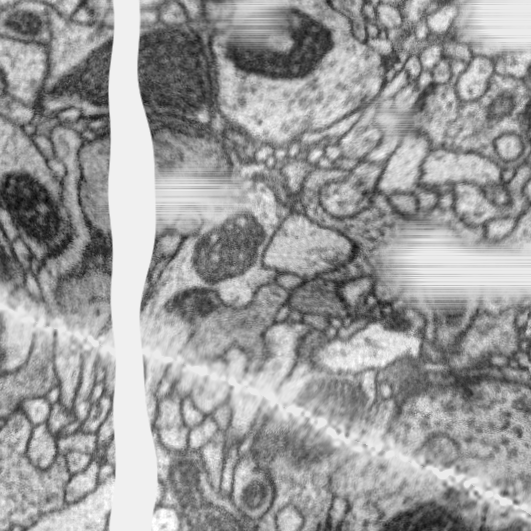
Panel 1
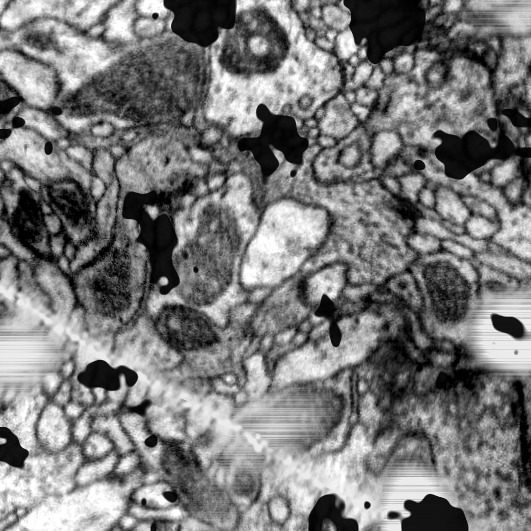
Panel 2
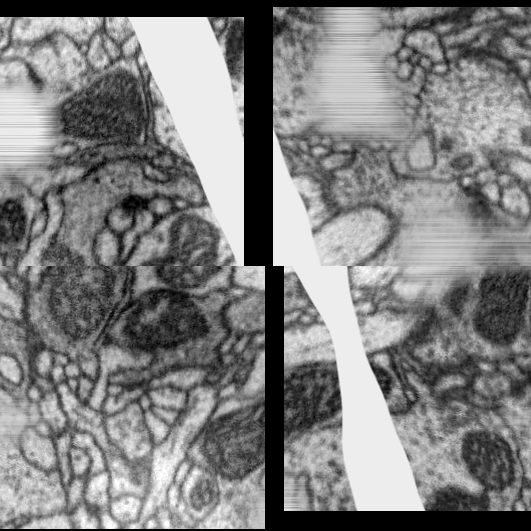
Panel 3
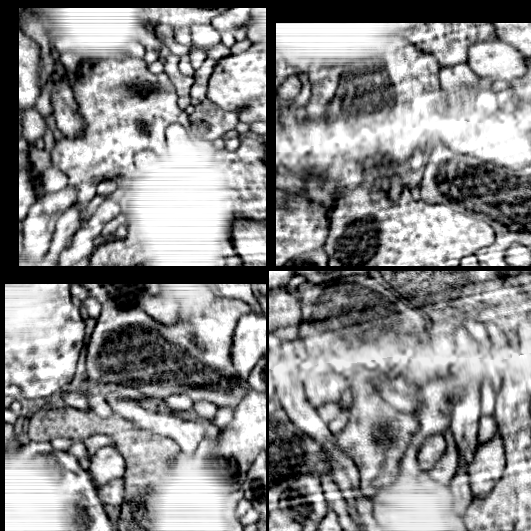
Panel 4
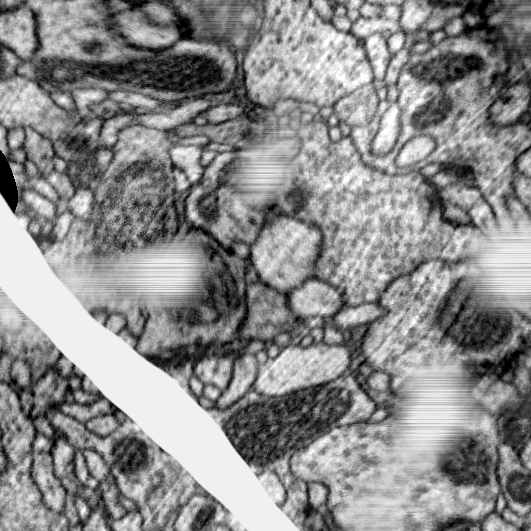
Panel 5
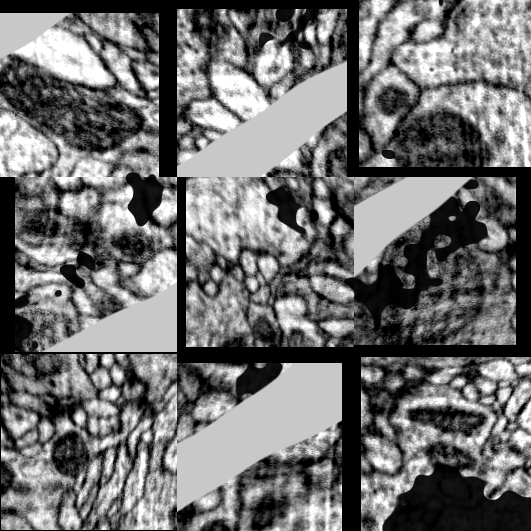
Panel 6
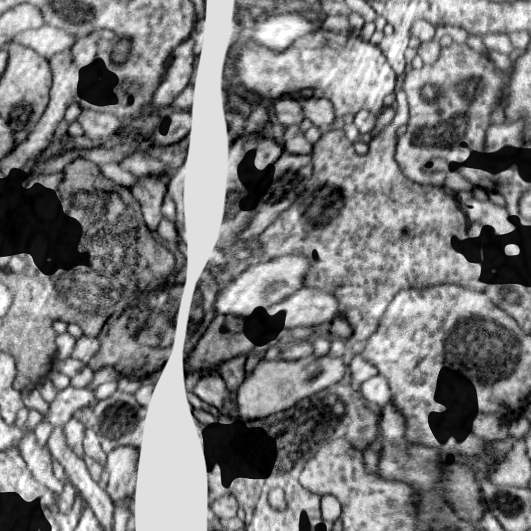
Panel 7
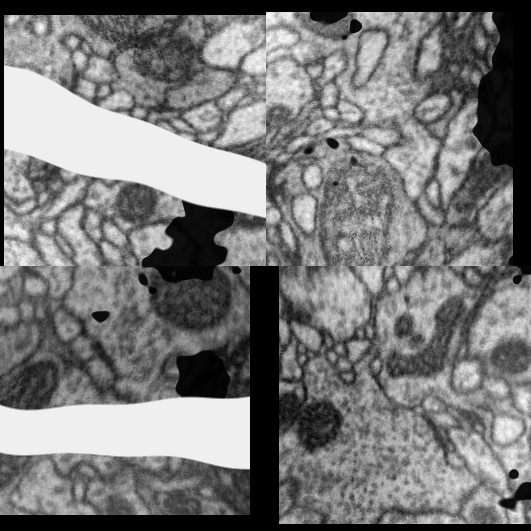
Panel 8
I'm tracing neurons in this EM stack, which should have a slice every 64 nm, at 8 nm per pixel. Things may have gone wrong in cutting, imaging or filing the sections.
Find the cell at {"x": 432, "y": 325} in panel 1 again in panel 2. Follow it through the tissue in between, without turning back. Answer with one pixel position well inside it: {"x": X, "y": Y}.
{"x": 404, "y": 287}

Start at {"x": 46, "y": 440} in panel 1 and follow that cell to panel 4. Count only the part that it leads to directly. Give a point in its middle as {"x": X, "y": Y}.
{"x": 489, "y": 462}

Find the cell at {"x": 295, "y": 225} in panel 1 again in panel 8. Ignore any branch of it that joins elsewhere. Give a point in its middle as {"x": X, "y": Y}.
{"x": 221, "y": 53}

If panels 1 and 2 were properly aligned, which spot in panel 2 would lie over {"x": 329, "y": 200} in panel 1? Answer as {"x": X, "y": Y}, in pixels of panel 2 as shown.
{"x": 319, "y": 175}

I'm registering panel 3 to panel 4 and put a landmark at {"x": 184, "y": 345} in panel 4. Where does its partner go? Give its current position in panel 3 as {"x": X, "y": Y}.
{"x": 72, "y": 95}

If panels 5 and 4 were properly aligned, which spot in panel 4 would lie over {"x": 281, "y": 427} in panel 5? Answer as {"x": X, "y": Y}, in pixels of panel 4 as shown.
{"x": 502, "y": 203}

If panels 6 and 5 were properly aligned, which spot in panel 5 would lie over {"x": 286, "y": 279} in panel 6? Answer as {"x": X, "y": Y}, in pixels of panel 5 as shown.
{"x": 262, "y": 110}

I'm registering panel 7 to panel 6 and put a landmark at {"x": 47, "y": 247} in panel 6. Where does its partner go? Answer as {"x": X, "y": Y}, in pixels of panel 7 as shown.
{"x": 112, "y": 114}

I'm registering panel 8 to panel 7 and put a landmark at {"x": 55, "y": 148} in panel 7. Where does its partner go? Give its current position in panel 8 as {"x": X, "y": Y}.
{"x": 316, "y": 132}

